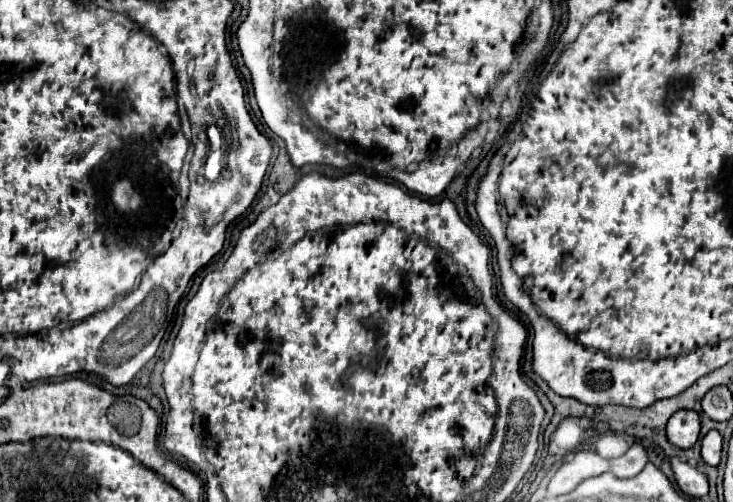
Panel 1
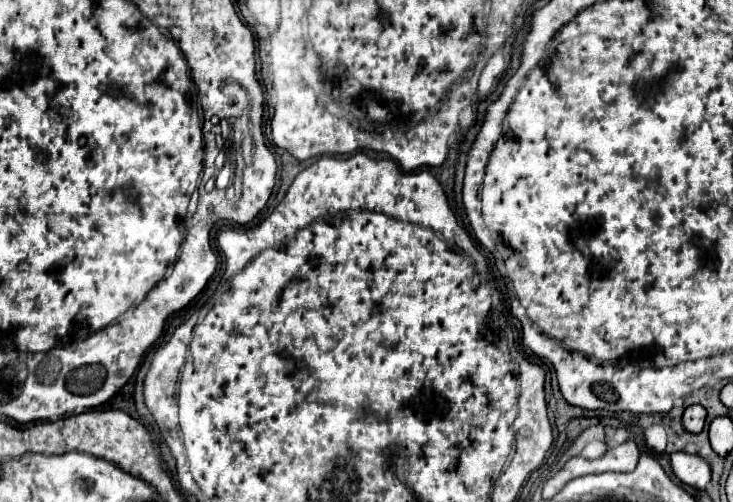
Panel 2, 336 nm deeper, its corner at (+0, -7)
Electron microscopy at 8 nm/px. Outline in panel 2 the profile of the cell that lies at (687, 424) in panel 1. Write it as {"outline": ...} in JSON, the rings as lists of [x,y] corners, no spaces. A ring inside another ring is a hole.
{"outline":[[[690,405],[686,411],[684,411],[684,417],[682,417],[682,425],[686,431],[690,433],[700,433],[702,427],[704,427],[704,421],[706,421],[706,409],[702,405]]]}

